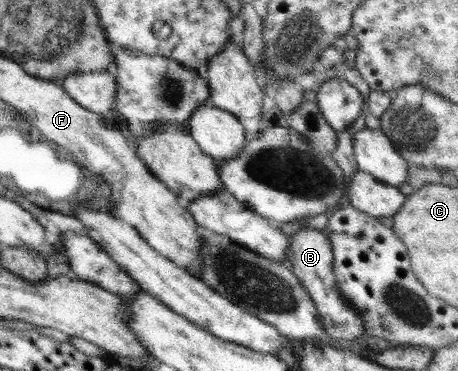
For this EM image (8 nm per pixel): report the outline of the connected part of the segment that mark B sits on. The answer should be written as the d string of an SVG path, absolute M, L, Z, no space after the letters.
M303 224L290 240L290 253L287 256L287 266L299 279L303 288L309 293L315 303L319 320L324 330L333 340L353 340L364 337L364 324L362 316L341 296L339 287L333 275L333 251L331 241L323 234L323 231L313 228L309 224Z

